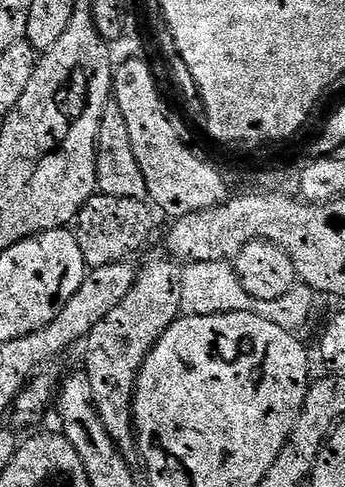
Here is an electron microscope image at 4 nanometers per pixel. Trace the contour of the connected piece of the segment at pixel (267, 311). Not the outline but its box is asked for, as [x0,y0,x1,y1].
[180,261,316,332]

